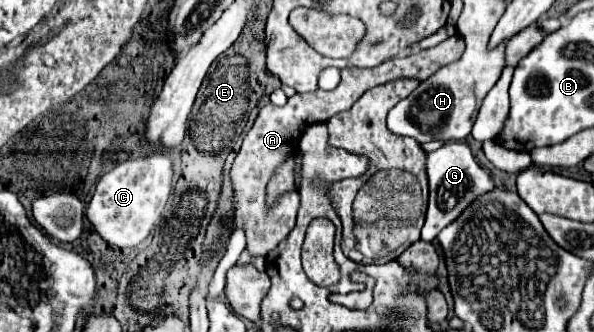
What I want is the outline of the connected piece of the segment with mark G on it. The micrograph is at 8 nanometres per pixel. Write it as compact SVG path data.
M445 142L439 150L431 152L427 156L427 176L429 176L429 208L421 238L429 242L433 242L447 224L457 220L461 212L467 206L471 206L471 202L475 202L477 196L493 190L491 176L477 164L469 144L465 142Z

